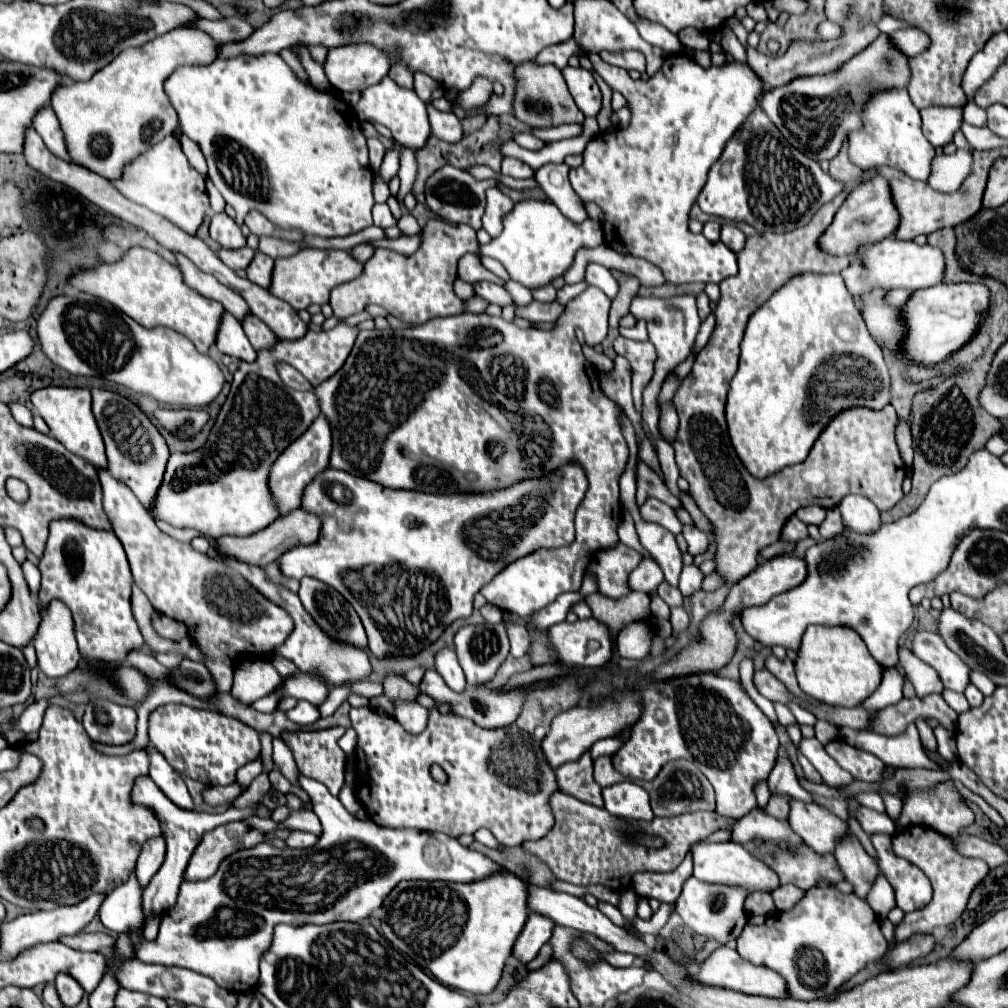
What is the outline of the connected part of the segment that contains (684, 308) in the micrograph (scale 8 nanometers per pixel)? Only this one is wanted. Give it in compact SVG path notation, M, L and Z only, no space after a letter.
M673 296L673 298L635 298L631 304L631 314L639 320L647 320L647 330L649 330L649 340L657 350L657 360L655 360L655 384L648 384L643 391L642 418L648 425L651 436L655 440L661 440L659 434L659 408L657 406L657 396L662 384L667 378L667 374L681 364L689 354L695 344L695 336L701 326L701 318L697 314L695 306L695 296Z

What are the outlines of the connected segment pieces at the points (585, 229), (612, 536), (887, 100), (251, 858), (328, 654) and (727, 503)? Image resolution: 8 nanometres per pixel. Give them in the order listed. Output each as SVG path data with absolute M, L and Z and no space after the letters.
M521 200L509 214L503 216L503 232L483 246L481 252L499 260L513 280L527 288L537 288L549 284L555 276L561 276L571 266L579 248L593 248L603 242L604 235L599 222L584 221L577 224L565 218L553 202Z
M589 286L583 294L579 294L577 298L573 298L567 304L567 308L557 318L557 322L555 322L555 326L551 330L537 330L537 328L523 330L523 328L503 320L501 316L489 316L485 312L483 314L463 312L463 314L457 314L457 316L431 318L421 326L411 326L411 328L393 330L393 332L391 330L361 330L349 358L341 366L341 370L315 388L315 396L319 400L321 414L327 418L327 422L331 426L331 432L333 432L333 452L331 452L329 466L339 468L339 470L347 470L347 472L357 474L357 476L365 476L365 478L369 478L373 482L379 482L383 486L389 486L389 488L421 490L421 492L433 492L433 494L483 494L483 492L509 488L517 480L543 478L543 476L559 470L561 466L565 466L569 462L577 462L577 464L585 466L585 476L589 480L589 488L587 488L587 494L585 494L583 502L579 504L579 508L576 510L574 521L576 532L573 544L561 546L561 548L539 548L539 550L535 550L535 552L507 564L507 568L503 568L489 584L485 584L481 588L481 594L489 600L489 604L495 604L495 606L499 606L501 610L507 610L507 612L517 612L521 618L529 618L539 608L551 604L561 592L579 590L585 566L591 562L591 558L599 550L615 548L619 544L619 536L617 536L617 524L619 524L619 518L621 518L619 476L623 474L627 458L629 458L627 442L623 438L623 428L621 428L621 420L619 420L621 414L623 414L623 408L615 400L607 398L602 392L599 373L583 356L581 344L579 344L577 334L575 334L575 328L583 330L585 342L589 346L595 346L595 344L603 342L603 338L607 336L609 304L611 304L609 298L599 288Z
M891 90L873 96L863 114L863 128L849 138L849 158L861 170L871 166L891 166L911 178L927 180L933 156L935 148L921 132L921 116L907 90Z
M299 776L299 784L311 796L313 810L323 824L319 842L307 850L281 850L271 842L261 842L253 848L237 850L235 854L227 856L211 878L199 882L183 882L177 904L169 908L161 918L157 938L153 942L141 942L137 946L135 954L141 962L189 968L213 978L221 988L227 988L229 992L251 992L259 982L259 960L255 960L255 954L269 950L273 942L273 928L281 922L293 926L329 924L337 920L357 922L379 908L387 892L391 892L391 888L395 888L401 880L477 882L505 870L489 856L461 846L447 834L407 828L383 828L371 820L357 820L323 784L305 776Z
M227 560L229 566L233 566L259 594L267 596L269 602L273 602L275 606L283 608L291 618L293 618L293 630L291 636L287 636L287 640L279 646L273 648L273 656L283 656L287 660L291 660L299 670L307 670L307 672L319 672L327 682L331 682L333 686L343 686L343 684L351 684L351 682L359 682L363 678L369 678L373 668L369 662L369 656L365 650L357 650L345 644L335 644L315 622L313 618L305 612L305 608L301 606L301 600L297 594L287 592L285 588L275 588L275 584L267 582L263 568L251 568L243 562L235 562L235 560Z
M839 194L831 204L823 206L807 224L795 232L785 234L761 234L747 238L743 252L737 254L739 274L723 280L721 300L715 308L717 324L707 346L697 354L693 370L677 388L673 402L679 414L679 432L673 442L675 460L681 476L689 482L689 494L703 514L715 526L717 542L717 570L727 582L741 580L757 566L757 554L761 548L779 540L781 528L797 508L817 504L833 508L847 494L867 496L879 510L893 508L903 498L903 460L895 444L897 412L891 404L881 410L867 406L845 408L835 414L815 440L805 462L787 466L763 480L749 474L737 456L725 422L725 402L729 382L737 372L739 342L745 332L749 316L787 280L813 272L813 274L839 274L849 266L849 258L829 256L817 248L817 236L831 224L837 208L845 196Z

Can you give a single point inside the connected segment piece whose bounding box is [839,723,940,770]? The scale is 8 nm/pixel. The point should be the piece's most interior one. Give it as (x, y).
(905, 751)

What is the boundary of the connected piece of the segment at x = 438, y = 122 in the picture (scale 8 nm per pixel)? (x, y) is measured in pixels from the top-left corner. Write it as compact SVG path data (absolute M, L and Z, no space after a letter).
M427 106L429 112L429 122L431 122L431 132L449 144L455 144L463 138L463 128L459 126L459 118L453 112L439 112L431 106Z

